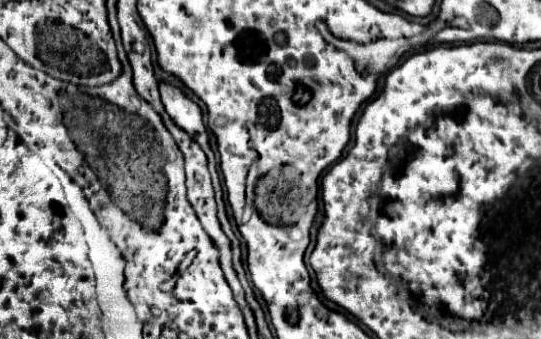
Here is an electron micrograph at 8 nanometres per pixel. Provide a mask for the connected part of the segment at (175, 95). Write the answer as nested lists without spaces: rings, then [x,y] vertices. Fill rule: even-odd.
[[[160,83],[160,99],[162,99],[162,105],[164,105],[166,113],[170,115],[170,119],[180,129],[184,129],[204,149],[204,153],[208,157],[208,167],[210,167],[214,191],[221,192],[222,197],[223,189],[217,169],[218,160],[215,153],[212,153],[210,145],[208,145],[208,133],[206,133],[206,125],[202,121],[200,107],[196,103],[192,103],[180,89],[176,89],[168,83]]]

